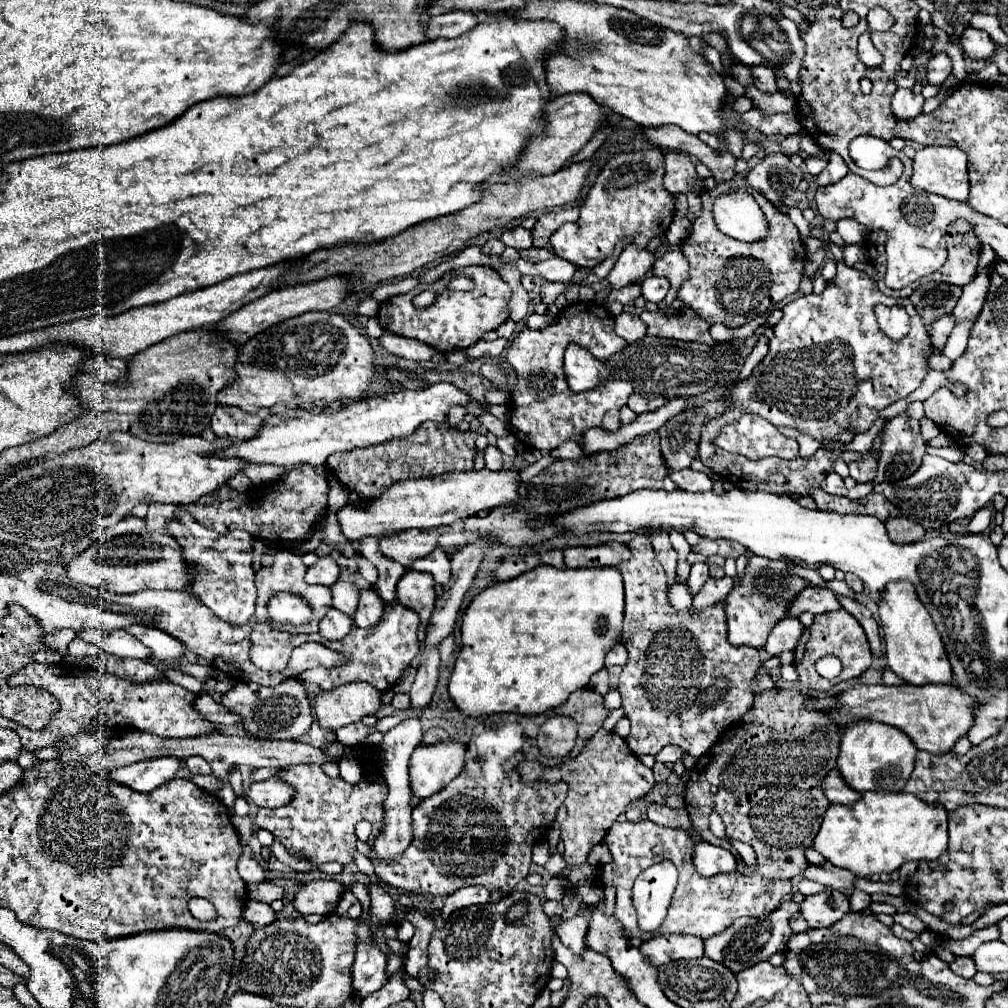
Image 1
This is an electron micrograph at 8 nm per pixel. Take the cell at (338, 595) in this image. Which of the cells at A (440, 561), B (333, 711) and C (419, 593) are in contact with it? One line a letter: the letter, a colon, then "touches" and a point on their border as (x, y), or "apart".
A: apart
B: apart
C: apart

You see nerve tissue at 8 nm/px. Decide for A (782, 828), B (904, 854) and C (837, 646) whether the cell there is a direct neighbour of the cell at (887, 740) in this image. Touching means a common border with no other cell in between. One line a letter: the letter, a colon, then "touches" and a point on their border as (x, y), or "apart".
A: touches (838, 749)
B: touches (881, 793)
C: apart

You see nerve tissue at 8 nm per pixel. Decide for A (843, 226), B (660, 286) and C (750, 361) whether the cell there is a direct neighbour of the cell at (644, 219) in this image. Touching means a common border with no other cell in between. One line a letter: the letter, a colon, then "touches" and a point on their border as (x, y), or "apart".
A: apart
B: apart
C: apart

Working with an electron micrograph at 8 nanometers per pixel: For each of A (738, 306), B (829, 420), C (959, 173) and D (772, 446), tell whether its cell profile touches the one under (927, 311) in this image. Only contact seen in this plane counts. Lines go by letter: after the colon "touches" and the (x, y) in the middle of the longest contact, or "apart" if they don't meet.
A: apart
B: touches (917, 313)
C: apart
D: apart

